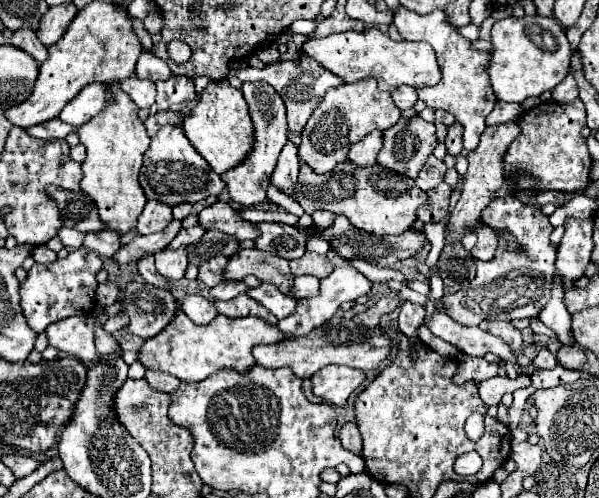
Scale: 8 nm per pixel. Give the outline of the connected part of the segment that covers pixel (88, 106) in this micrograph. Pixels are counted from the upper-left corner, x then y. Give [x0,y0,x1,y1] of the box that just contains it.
[60,84,108,128]

